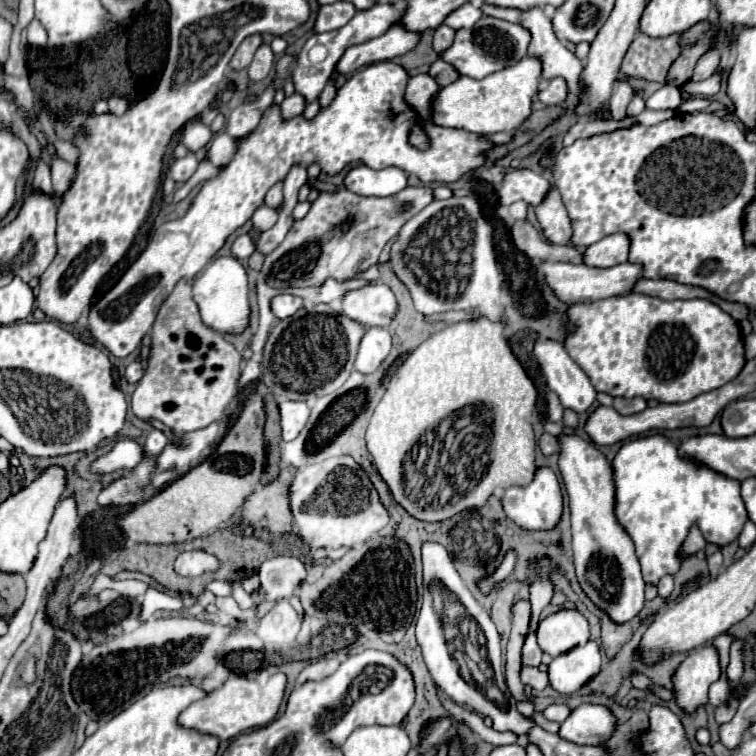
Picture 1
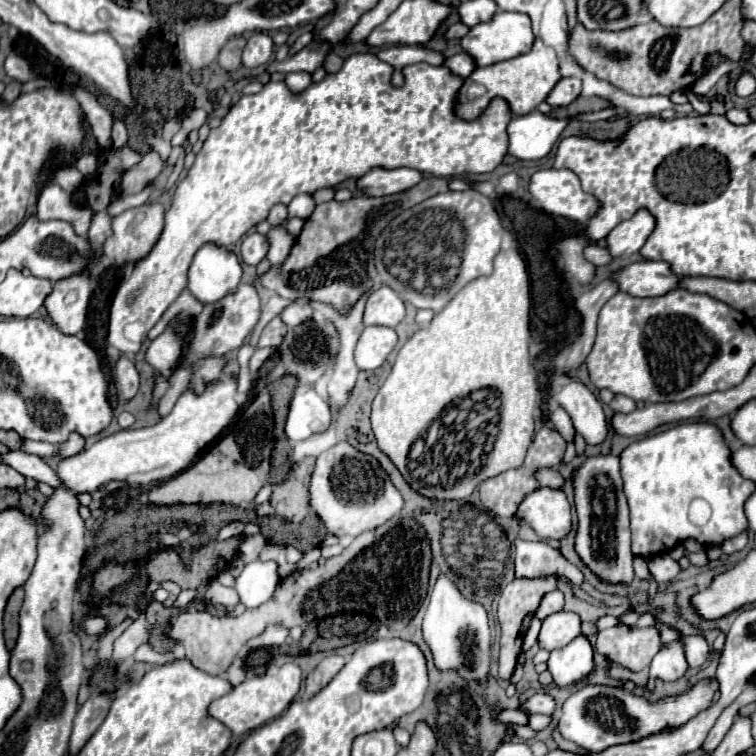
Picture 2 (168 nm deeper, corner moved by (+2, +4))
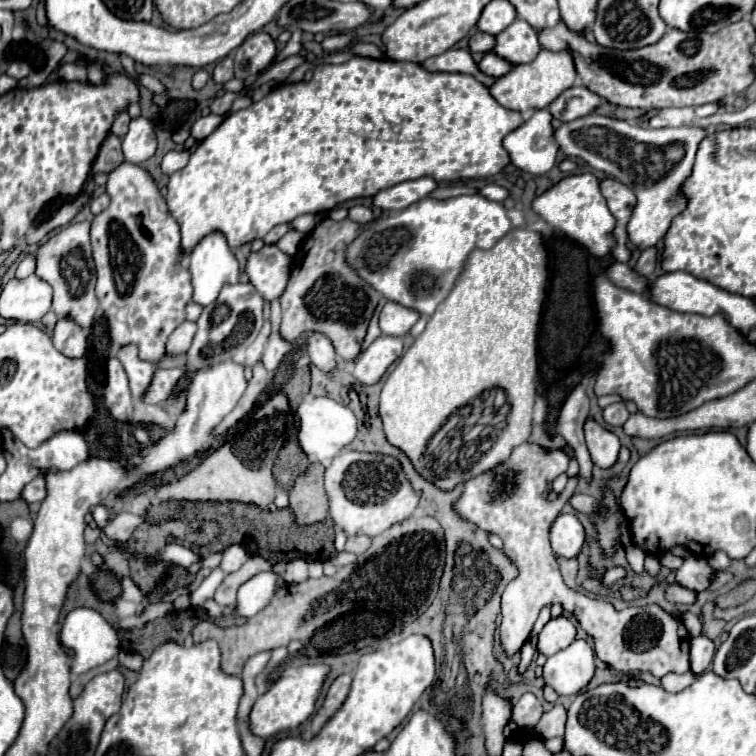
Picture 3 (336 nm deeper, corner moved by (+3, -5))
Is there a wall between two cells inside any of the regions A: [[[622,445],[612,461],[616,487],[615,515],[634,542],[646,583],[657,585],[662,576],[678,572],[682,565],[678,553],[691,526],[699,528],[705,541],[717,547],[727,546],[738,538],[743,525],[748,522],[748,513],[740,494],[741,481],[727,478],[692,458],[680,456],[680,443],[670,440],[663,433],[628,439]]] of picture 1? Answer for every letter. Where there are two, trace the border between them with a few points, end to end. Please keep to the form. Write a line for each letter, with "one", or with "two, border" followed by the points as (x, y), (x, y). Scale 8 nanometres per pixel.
A: one

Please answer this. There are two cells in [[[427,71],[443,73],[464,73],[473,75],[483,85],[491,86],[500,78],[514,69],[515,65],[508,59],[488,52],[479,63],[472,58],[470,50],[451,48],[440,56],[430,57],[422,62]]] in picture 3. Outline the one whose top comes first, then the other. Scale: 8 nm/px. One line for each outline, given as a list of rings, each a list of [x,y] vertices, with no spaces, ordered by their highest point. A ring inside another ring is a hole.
[[[451,48],[440,56],[430,57],[422,62],[427,71],[443,73],[464,73],[473,75],[483,85],[491,86],[496,82],[497,77],[485,75],[478,68],[478,63],[472,58],[470,50]]]
[[[488,52],[478,63],[478,68],[484,72],[485,75],[500,78],[514,69],[515,65],[510,63],[508,59],[496,55],[496,53]]]

